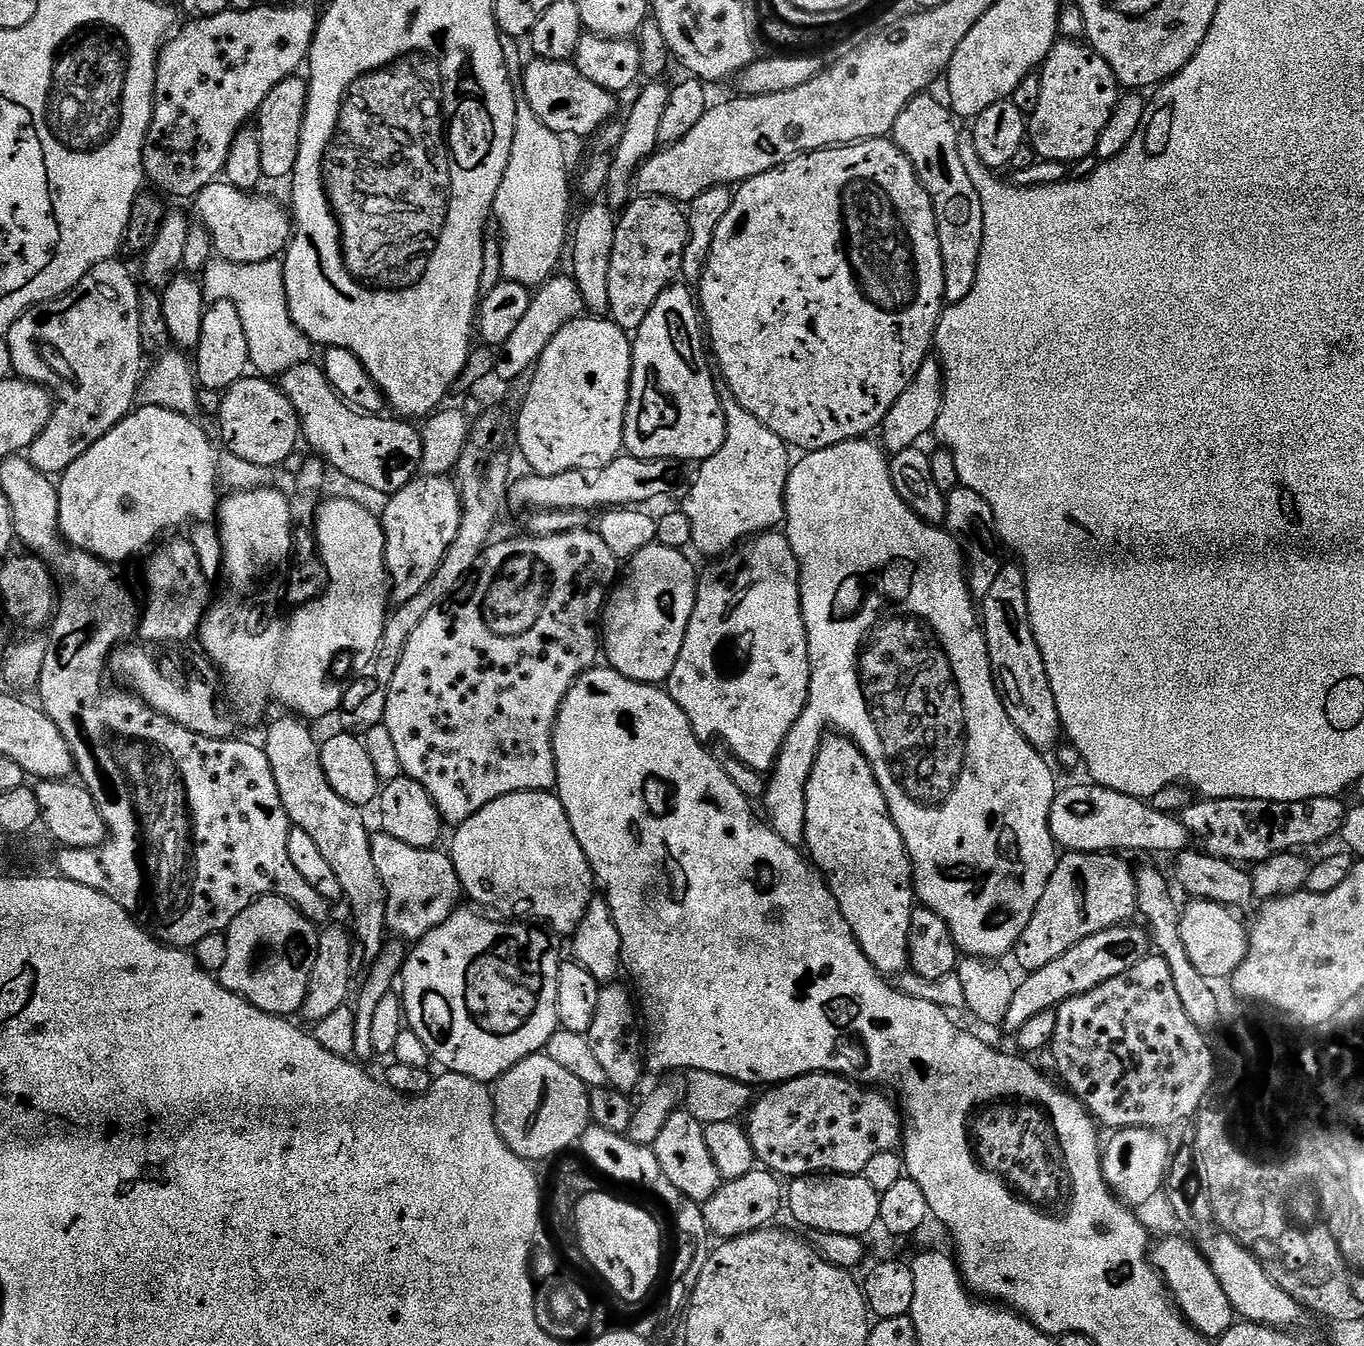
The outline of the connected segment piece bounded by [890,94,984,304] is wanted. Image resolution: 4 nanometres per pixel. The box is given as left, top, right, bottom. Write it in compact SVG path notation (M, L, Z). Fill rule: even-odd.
M921 94L912 99L906 110L898 114L898 122L894 122L890 139L899 146L902 154L906 154L926 194L930 194L942 250L944 298L948 304L957 304L966 298L966 294L970 294L970 290L974 290L974 278L978 278L978 258L982 254L984 233L982 202L978 198L976 181L966 174L965 166L958 158L960 128L955 124L957 121L949 105L940 100L935 100L932 94Z

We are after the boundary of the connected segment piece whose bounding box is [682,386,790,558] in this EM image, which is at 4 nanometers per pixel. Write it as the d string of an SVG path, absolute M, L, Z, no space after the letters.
M727 386L719 393L726 438L717 452L699 465L700 473L693 484L691 481L682 504L690 518L691 547L712 556L708 558L723 558L745 540L773 531L776 523L784 520L784 491L790 471L789 445L742 407Z

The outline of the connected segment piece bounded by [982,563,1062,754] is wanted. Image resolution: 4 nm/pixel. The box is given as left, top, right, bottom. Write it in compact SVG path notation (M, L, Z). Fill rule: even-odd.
M1005 563L1001 567L998 578L994 578L994 586L990 586L990 590L986 590L982 597L982 631L990 654L996 692L1002 698L1002 706L1006 706L1010 722L1018 726L1022 738L1026 738L1034 750L1048 754L1062 740L1060 715L1054 702L1054 690L1050 690L1050 678L1046 674L1038 642L1034 638L1034 630L1030 626L1024 569L1012 564Z

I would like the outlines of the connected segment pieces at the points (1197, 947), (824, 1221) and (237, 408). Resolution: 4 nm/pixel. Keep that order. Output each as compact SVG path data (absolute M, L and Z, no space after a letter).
M1192 900L1183 905L1180 913L1182 943L1194 969L1209 982L1231 977L1246 958L1249 929L1236 916L1239 915L1233 909L1209 900Z
M817 1174L795 1177L786 1190L786 1206L793 1218L809 1231L864 1236L879 1223L880 1195L859 1176Z
M259 374L245 375L243 380L234 382L220 400L220 432L224 435L224 448L233 452L254 466L266 466L275 469L283 465L290 454L297 451L296 439L302 436L302 429L296 419L294 406L286 393L271 379Z

